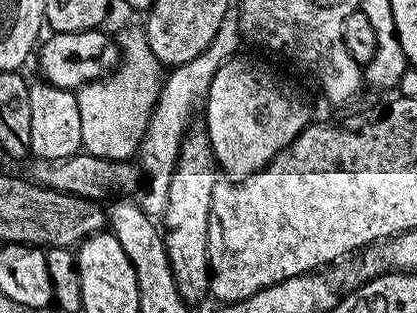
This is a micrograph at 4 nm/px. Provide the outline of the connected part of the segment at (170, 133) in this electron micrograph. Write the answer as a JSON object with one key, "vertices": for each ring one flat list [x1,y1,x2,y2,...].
{"vertices":[[227,19,219,23,219,31,215,31,215,39,195,59,178,65,168,70,161,86,161,94,157,100,157,108,153,111,153,120,149,123,149,129,143,135,139,150,139,168,142,174,147,175,145,189,145,201,143,205,150,214,157,215,164,210,167,187,171,187,171,175,175,171,175,163,179,159,179,147,185,138,185,132,189,130,194,120,193,108,200,106,205,100,205,94,211,87,211,79,215,79,215,71,223,67,232,57,238,56,237,49,243,45,241,35,241,23,237,19]]}

